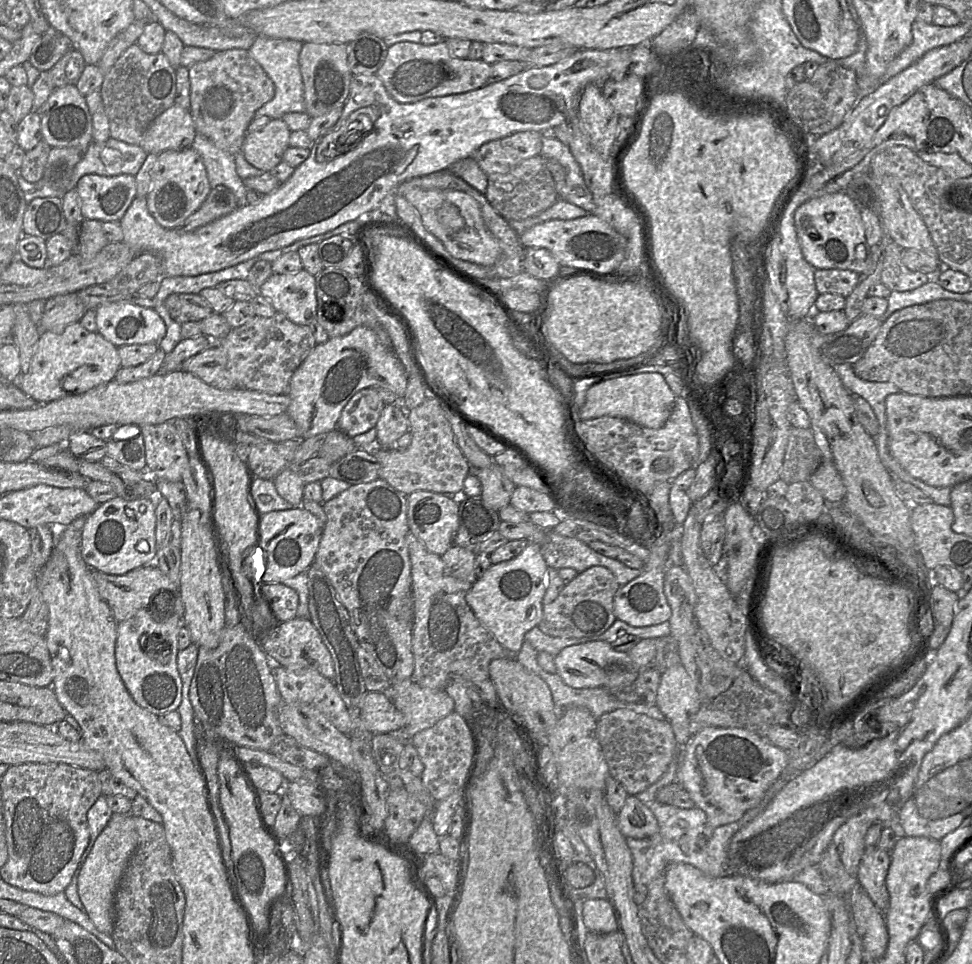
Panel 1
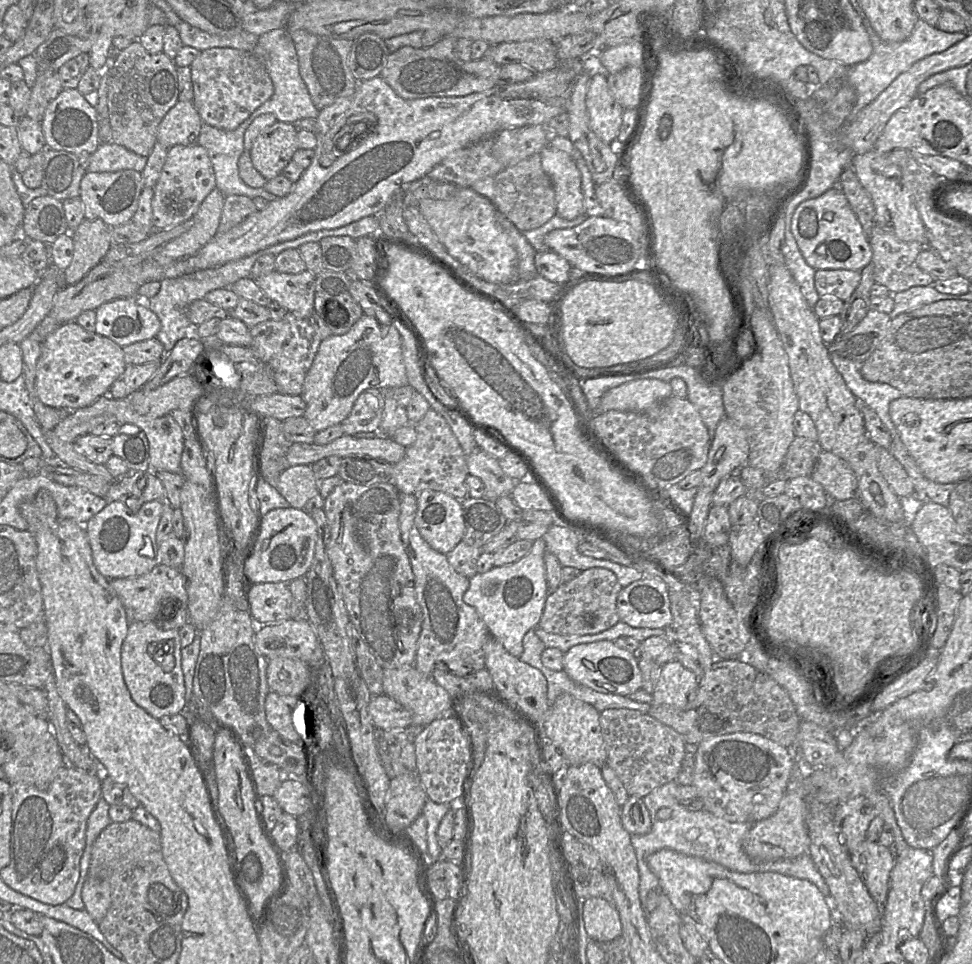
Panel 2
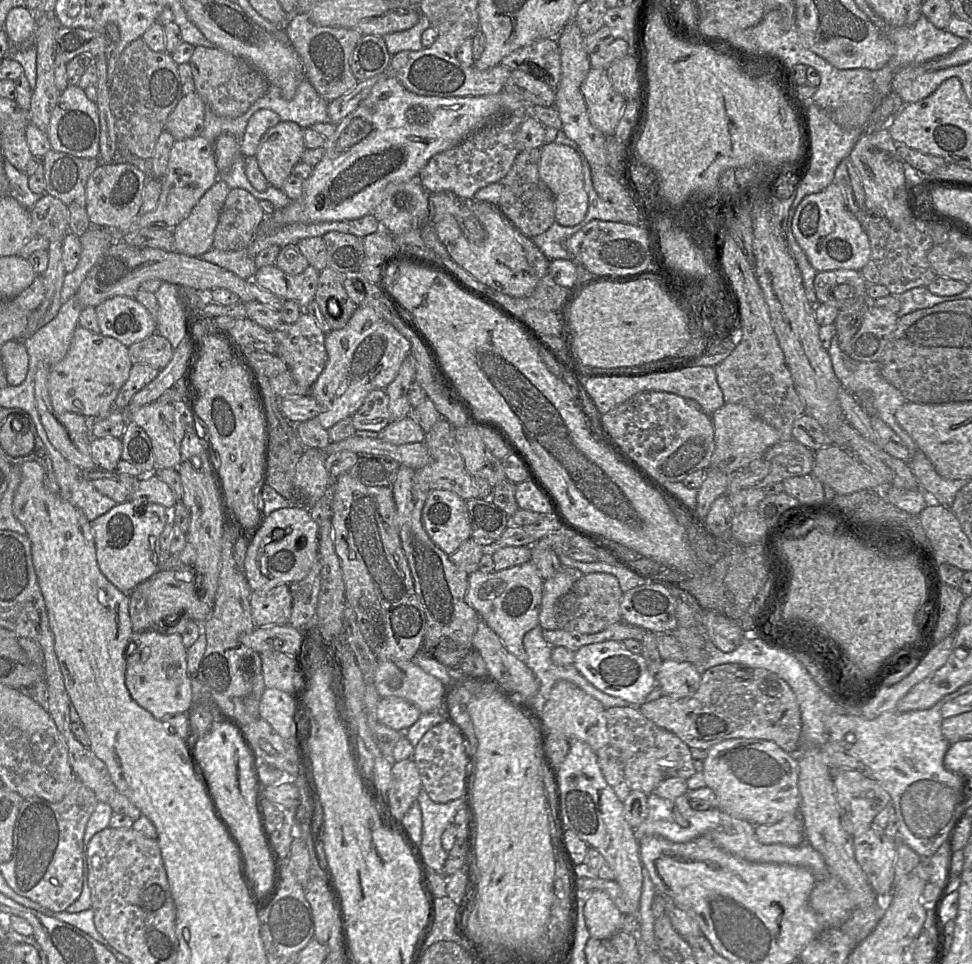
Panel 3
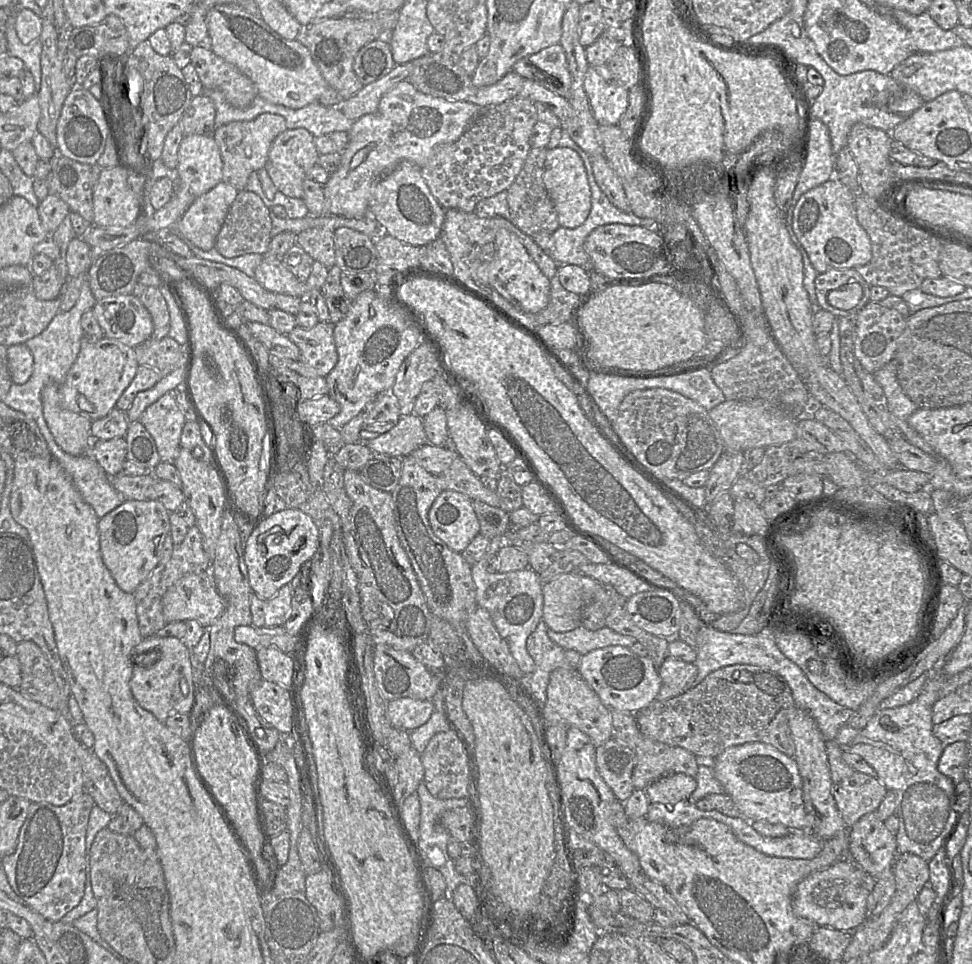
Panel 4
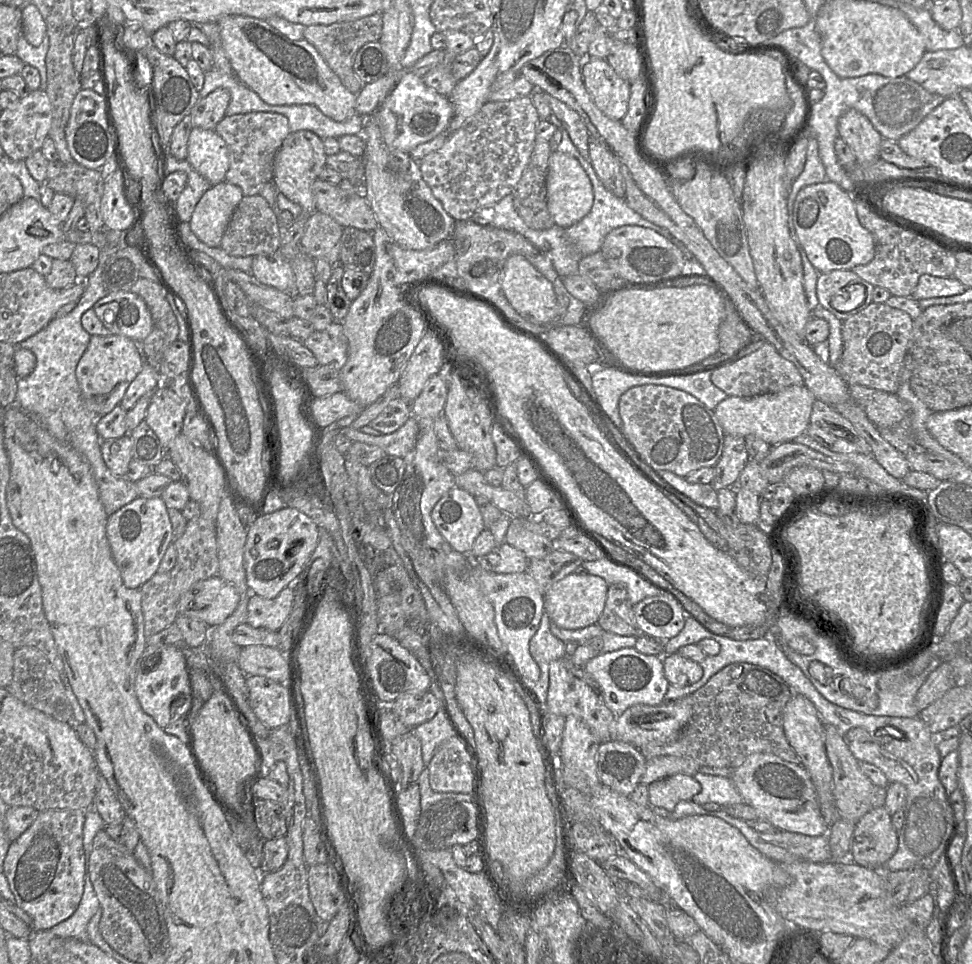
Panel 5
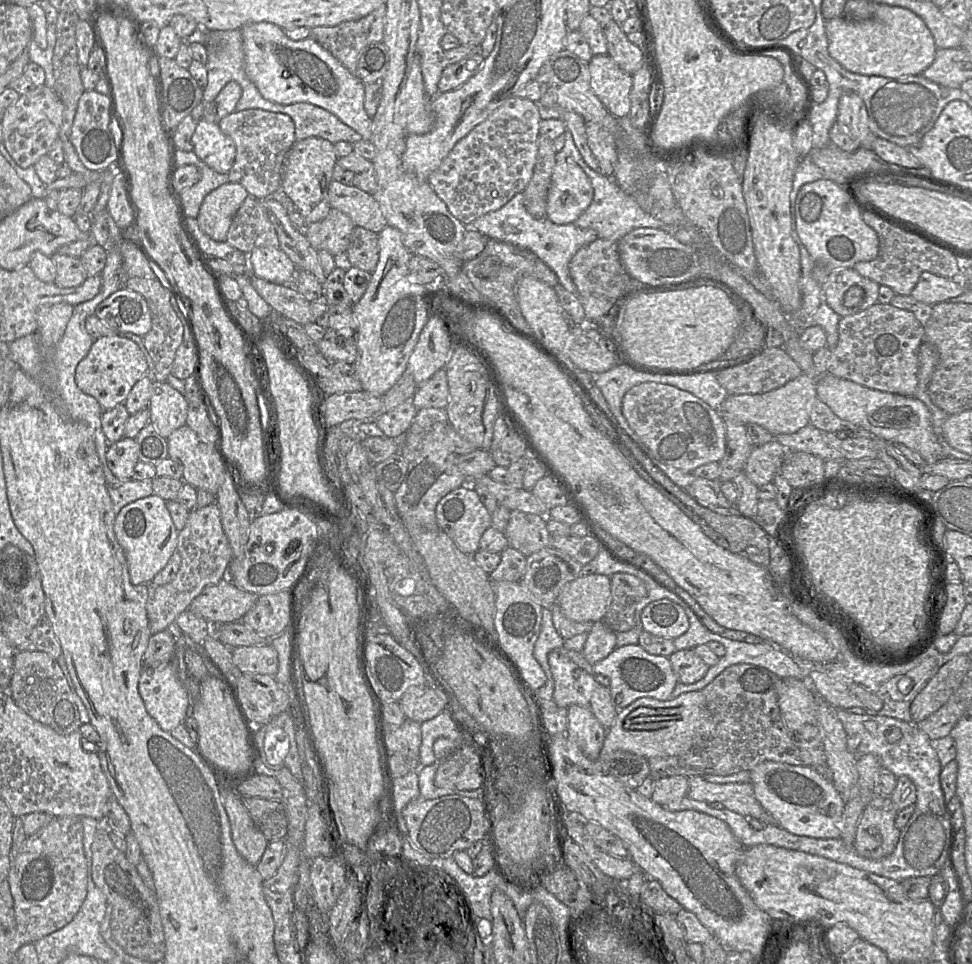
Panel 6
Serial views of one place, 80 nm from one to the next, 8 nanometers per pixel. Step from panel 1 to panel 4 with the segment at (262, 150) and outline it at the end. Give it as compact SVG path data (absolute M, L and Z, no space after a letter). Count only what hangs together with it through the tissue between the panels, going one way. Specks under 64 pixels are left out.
M304 128L286 129L273 141L264 169L278 191L292 198L302 199L303 183L308 179L311 169L317 165L319 153L315 137Z

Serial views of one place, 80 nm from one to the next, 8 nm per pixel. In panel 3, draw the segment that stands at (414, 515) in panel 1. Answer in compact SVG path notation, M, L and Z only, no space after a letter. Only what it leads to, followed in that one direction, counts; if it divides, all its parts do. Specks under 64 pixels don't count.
M449 490L428 492L422 522L430 539L448 555L471 536L466 501Z

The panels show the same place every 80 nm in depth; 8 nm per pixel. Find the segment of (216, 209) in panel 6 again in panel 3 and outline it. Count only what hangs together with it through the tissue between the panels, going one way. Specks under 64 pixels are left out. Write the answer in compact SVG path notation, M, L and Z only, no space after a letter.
M218 179L174 229L175 251L200 257L213 248L220 212L231 188Z

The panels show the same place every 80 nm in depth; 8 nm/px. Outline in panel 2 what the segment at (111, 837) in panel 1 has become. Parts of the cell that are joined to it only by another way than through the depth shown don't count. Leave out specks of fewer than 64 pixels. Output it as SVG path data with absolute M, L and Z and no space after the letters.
M89 871L82 888L84 909L93 920L99 923L107 914L111 904L111 886L107 879L89 876Z

